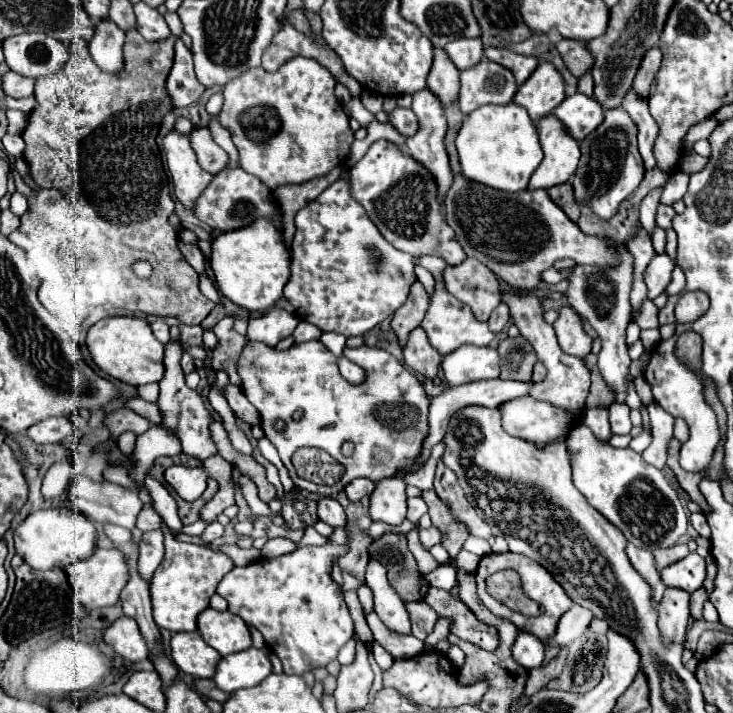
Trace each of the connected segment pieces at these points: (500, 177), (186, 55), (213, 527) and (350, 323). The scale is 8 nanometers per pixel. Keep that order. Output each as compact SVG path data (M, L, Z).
M516 103L484 105L472 111L458 131L456 149L460 155L462 173L468 179L500 191L526 189L534 169L542 161L542 147L536 125L528 117L528 111Z
M178 39L176 41L174 65L172 65L172 69L168 73L168 79L166 79L166 91L170 95L172 107L174 109L188 107L190 103L200 99L204 89L206 87L194 75L194 65L192 65L190 49L182 43L182 39Z
M212 521L212 523L206 525L206 529L204 529L204 533L200 535L200 539L202 539L204 543L212 543L214 539L222 537L222 533L224 533L224 527L222 527L218 521Z
M344 169L342 177L332 183L320 197L298 211L292 253L292 277L284 287L284 297L296 309L300 319L310 321L322 331L342 333L344 337L364 335L386 317L390 317L408 299L410 287L416 281L414 257L394 249L380 235L364 207L352 197L348 169Z

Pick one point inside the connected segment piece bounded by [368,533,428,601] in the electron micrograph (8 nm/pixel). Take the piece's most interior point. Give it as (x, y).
(391, 549)

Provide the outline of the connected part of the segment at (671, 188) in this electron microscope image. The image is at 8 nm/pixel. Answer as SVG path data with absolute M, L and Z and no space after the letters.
M675 171L670 176L668 183L663 189L660 203L671 206L683 198L688 188L690 175Z

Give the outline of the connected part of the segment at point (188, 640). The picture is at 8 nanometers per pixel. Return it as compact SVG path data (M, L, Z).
M198 631L174 633L170 641L172 661L176 667L196 679L212 679L222 655L204 643Z

